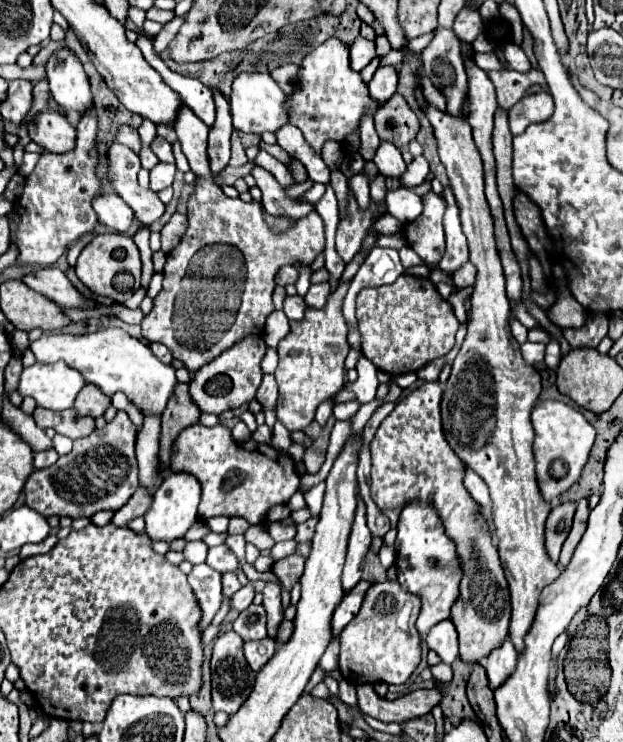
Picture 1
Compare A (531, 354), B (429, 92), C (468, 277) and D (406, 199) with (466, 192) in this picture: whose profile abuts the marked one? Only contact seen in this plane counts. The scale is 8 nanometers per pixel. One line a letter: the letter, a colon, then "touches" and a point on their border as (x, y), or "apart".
A: touches (523, 358)
B: touches (430, 103)
C: touches (476, 271)
D: apart

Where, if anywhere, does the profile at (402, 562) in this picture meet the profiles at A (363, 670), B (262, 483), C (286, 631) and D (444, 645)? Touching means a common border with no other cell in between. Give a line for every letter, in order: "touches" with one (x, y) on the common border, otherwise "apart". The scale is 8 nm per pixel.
A: touches (419, 608)
B: apart
C: apart
D: touches (434, 625)

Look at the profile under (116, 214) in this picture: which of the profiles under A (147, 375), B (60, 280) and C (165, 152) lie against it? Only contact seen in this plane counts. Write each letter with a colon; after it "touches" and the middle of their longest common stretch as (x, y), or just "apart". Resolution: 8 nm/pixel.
A: apart
B: apart
C: apart

